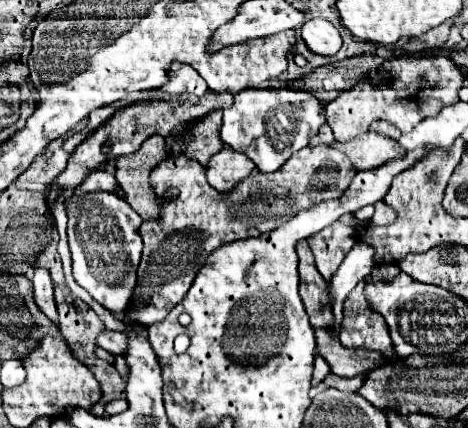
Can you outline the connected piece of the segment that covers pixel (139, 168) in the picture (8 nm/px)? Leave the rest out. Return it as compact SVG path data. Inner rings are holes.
M153 135L143 143L139 151L133 155L123 155L117 159L115 177L123 191L123 197L131 203L131 207L145 219L153 221L155 215L155 191L149 183L149 171L161 161L167 159L165 139Z

